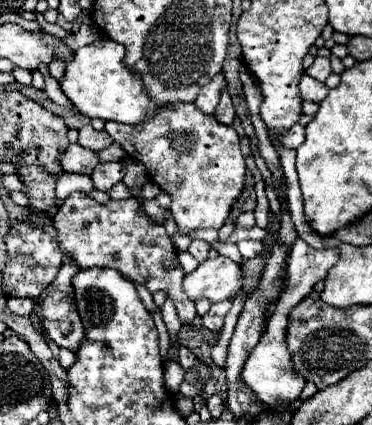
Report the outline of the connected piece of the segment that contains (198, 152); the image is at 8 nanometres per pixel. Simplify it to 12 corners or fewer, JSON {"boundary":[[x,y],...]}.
{"boundary":[[195,104],[105,130],[171,198],[179,232],[219,230],[247,170]]}

